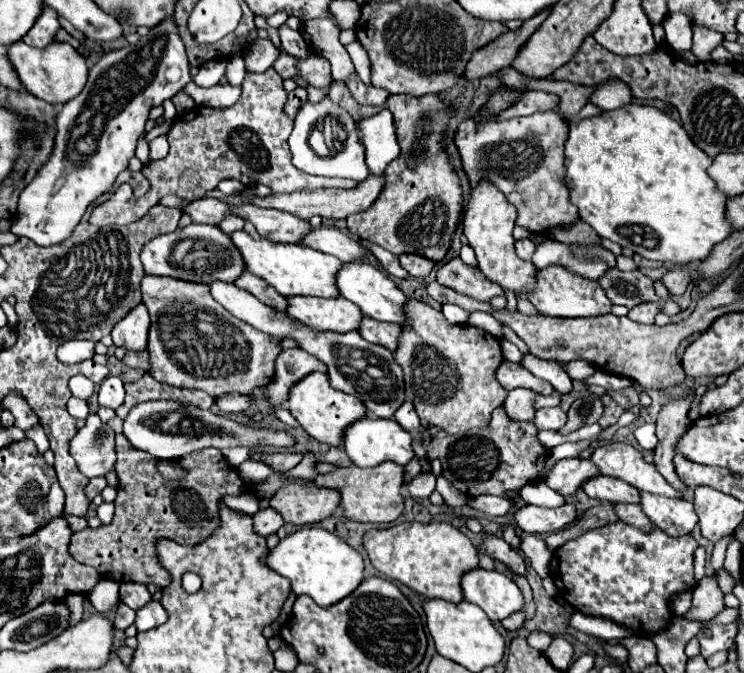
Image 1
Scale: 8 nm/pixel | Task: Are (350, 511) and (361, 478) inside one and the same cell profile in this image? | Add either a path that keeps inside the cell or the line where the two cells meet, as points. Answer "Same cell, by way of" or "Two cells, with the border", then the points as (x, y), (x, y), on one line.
Same cell, by way of (350, 495)

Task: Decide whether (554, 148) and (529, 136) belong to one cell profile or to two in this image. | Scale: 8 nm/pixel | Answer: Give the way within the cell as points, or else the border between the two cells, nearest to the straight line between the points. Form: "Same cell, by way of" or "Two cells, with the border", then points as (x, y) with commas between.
Same cell, by way of (543, 137)

